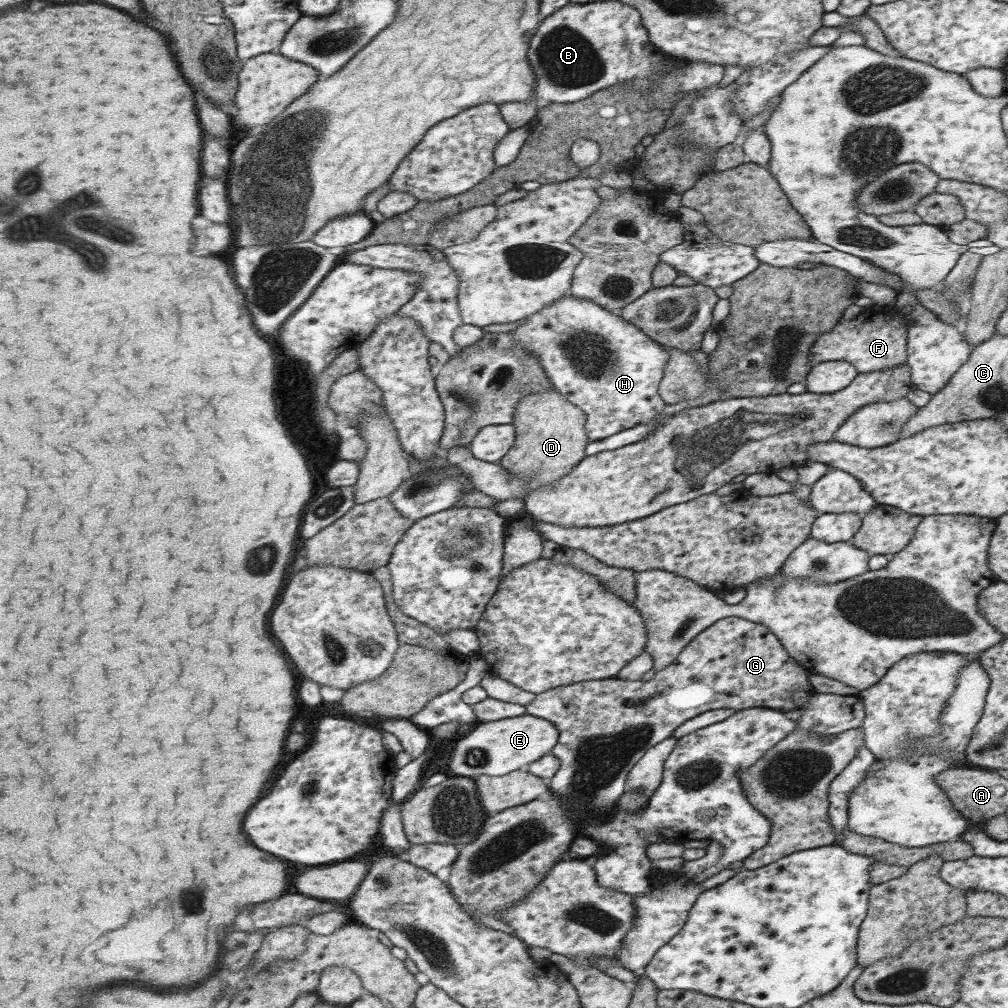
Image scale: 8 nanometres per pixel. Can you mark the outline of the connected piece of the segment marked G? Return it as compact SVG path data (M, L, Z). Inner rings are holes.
M726 615L699 632L671 664L656 672L649 681L604 678L559 686L535 695L527 705L527 712L552 722L559 731L559 740L551 752L532 762L527 771L547 781L553 797L564 800L580 829L583 816L604 817L613 812L615 802L629 790L626 786L629 770L648 748L671 737L679 724L701 712L717 708L733 708L735 711L757 707L778 711L801 710L814 693L807 676L807 670L784 649L783 643L768 627Z

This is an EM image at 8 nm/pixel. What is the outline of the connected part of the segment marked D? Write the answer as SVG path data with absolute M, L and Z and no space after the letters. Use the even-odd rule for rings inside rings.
M552 390L527 395L517 406L516 420L511 423L515 428L516 439L508 455L497 463L514 474L527 477L529 490L560 481L580 460L587 456L588 436L585 430L584 411L568 402L563 394Z

